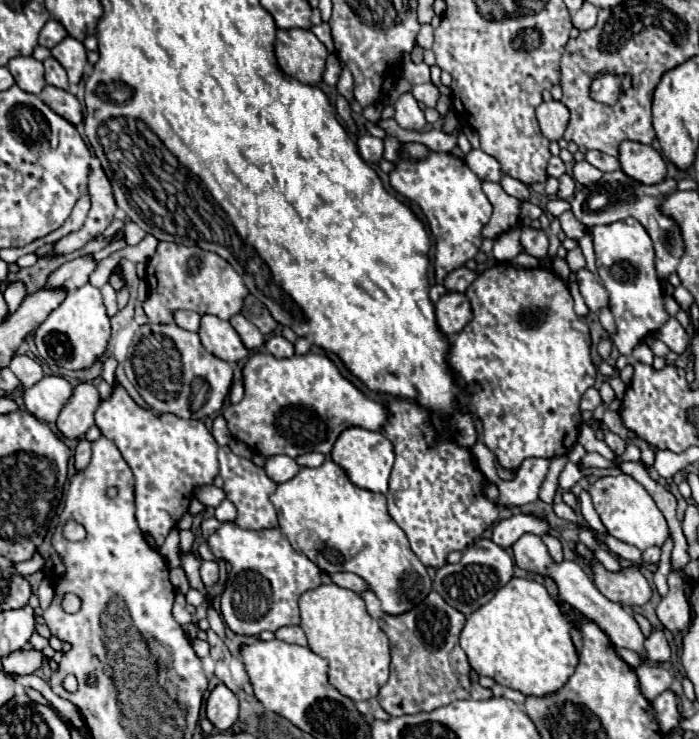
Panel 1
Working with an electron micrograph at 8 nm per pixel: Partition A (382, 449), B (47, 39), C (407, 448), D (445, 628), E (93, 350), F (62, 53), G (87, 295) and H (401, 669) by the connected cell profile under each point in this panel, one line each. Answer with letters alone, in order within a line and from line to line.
A
B
C
D H
E G
F

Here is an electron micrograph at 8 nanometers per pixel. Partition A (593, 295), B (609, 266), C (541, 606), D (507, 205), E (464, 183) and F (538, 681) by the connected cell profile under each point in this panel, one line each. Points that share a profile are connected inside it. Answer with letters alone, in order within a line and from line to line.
A
B
C F
D
E

